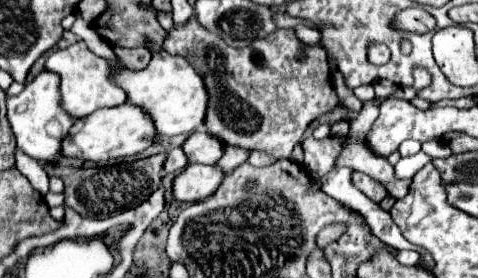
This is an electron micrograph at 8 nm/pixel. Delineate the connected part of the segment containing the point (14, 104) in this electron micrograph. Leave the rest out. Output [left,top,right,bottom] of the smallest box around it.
[7,70,73,162]

